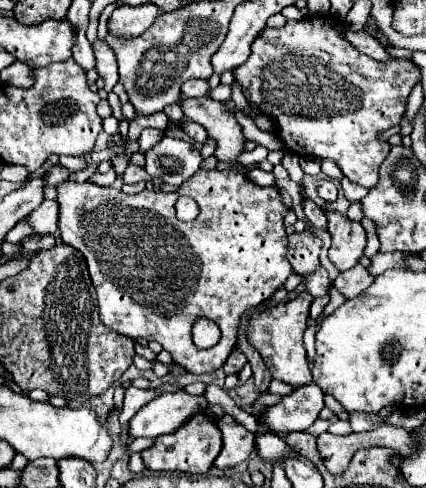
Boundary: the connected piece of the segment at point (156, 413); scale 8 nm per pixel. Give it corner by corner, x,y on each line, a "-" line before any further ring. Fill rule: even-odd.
184,389
176,393
164,393
144,405
128,423
130,437
148,437
156,439
164,433
172,433
184,417
192,417
196,409
206,409
208,403
204,397
192,397

